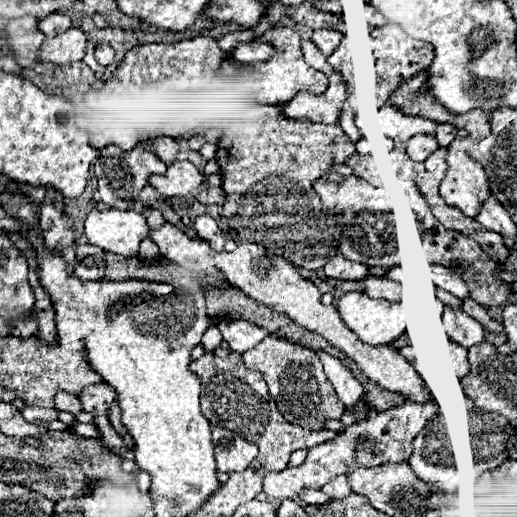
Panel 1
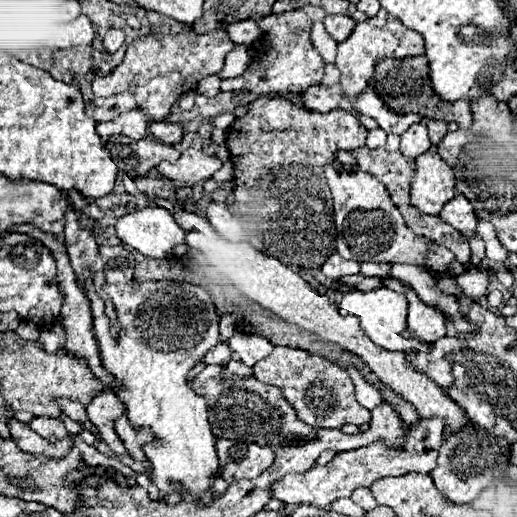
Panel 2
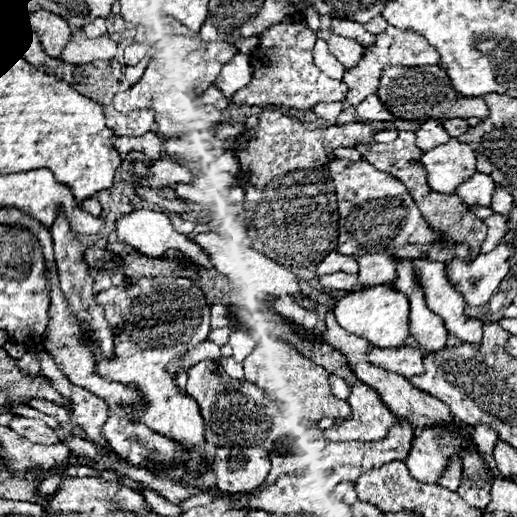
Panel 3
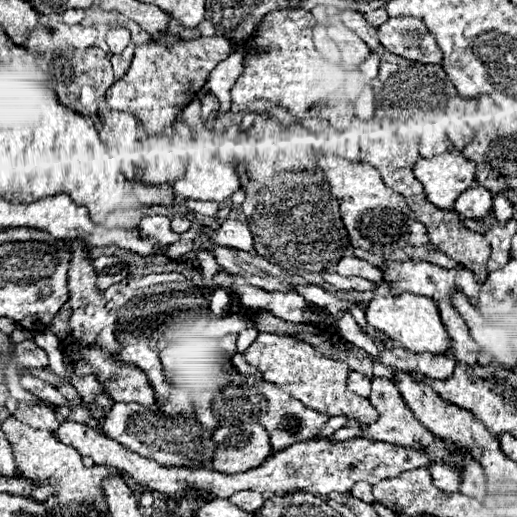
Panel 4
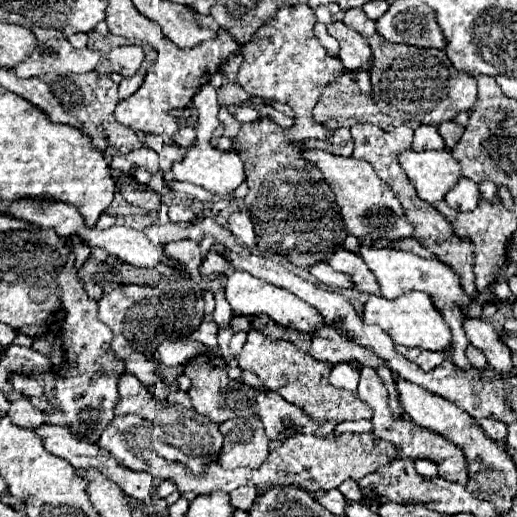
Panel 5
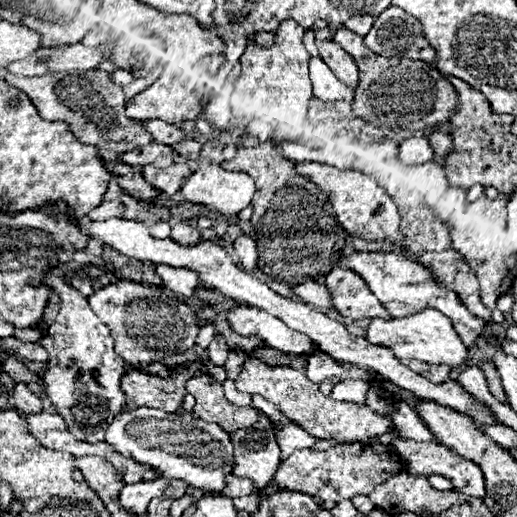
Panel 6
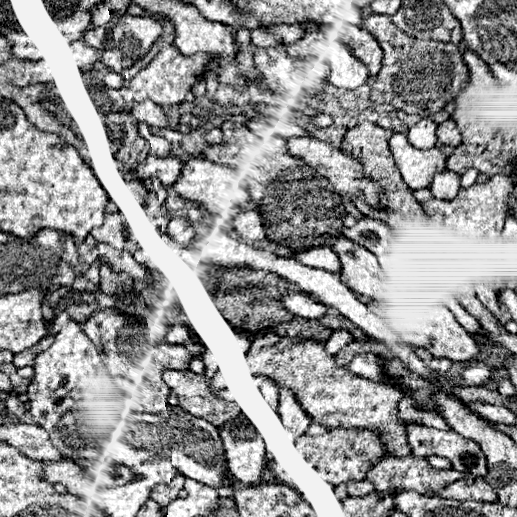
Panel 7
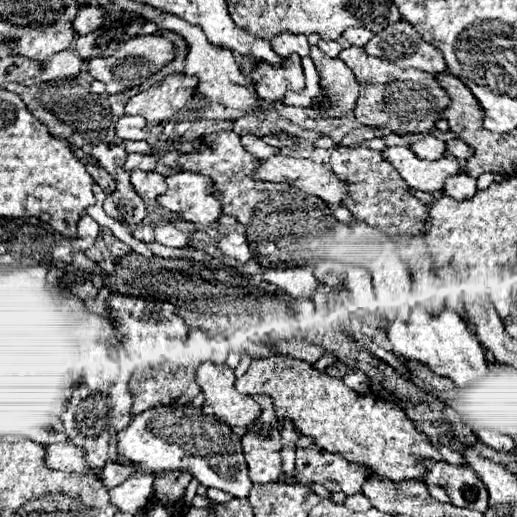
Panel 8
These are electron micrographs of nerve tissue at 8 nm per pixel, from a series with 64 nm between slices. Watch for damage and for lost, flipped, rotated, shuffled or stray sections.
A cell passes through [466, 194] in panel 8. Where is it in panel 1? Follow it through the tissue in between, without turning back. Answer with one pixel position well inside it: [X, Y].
[494, 217]

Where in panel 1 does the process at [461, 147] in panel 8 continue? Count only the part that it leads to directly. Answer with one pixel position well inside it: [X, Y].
[446, 134]

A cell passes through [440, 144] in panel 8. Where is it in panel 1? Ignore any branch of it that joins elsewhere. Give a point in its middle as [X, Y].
[421, 148]

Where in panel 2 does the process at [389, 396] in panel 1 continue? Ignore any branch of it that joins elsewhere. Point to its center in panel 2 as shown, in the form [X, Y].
[251, 319]

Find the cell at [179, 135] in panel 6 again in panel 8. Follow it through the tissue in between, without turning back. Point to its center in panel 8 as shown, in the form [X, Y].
[130, 128]

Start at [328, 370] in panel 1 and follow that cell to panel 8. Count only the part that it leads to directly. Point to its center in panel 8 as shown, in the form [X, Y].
[356, 381]

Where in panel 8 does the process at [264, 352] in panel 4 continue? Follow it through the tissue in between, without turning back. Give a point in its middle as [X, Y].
[369, 430]

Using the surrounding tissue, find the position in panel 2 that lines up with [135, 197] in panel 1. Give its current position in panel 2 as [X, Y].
[143, 181]

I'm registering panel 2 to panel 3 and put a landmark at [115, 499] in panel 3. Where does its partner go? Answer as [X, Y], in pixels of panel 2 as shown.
[122, 496]

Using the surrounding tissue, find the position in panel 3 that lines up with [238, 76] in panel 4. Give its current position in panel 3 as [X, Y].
[242, 83]

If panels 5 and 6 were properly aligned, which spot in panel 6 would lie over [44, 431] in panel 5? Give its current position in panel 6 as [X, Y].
[48, 424]

